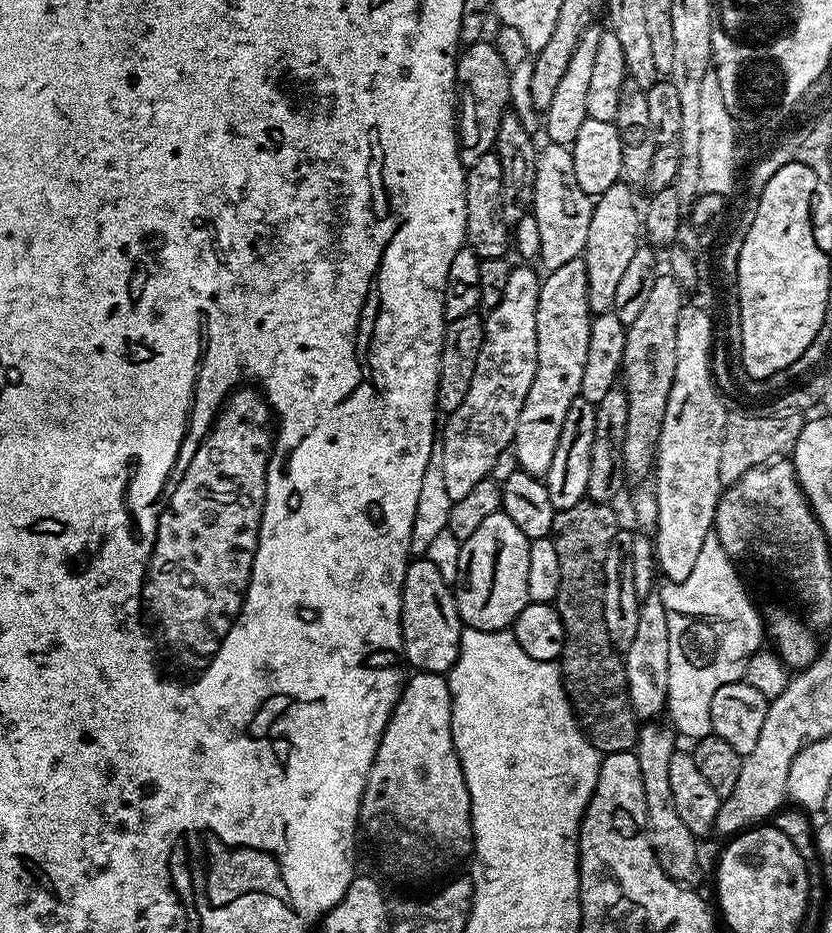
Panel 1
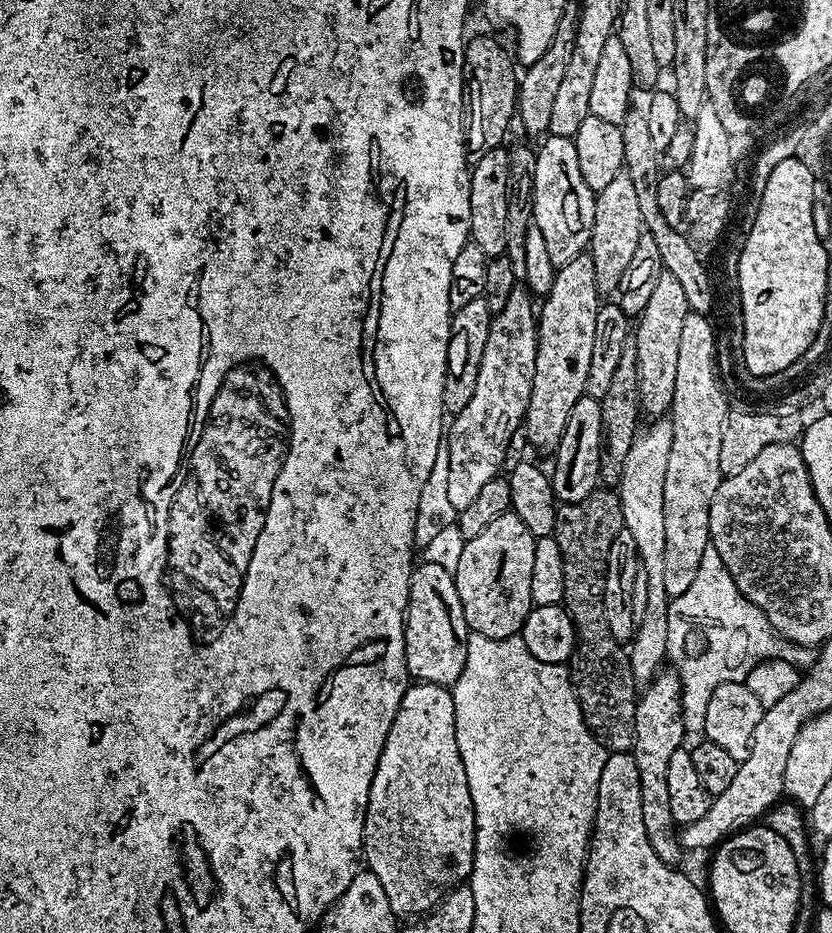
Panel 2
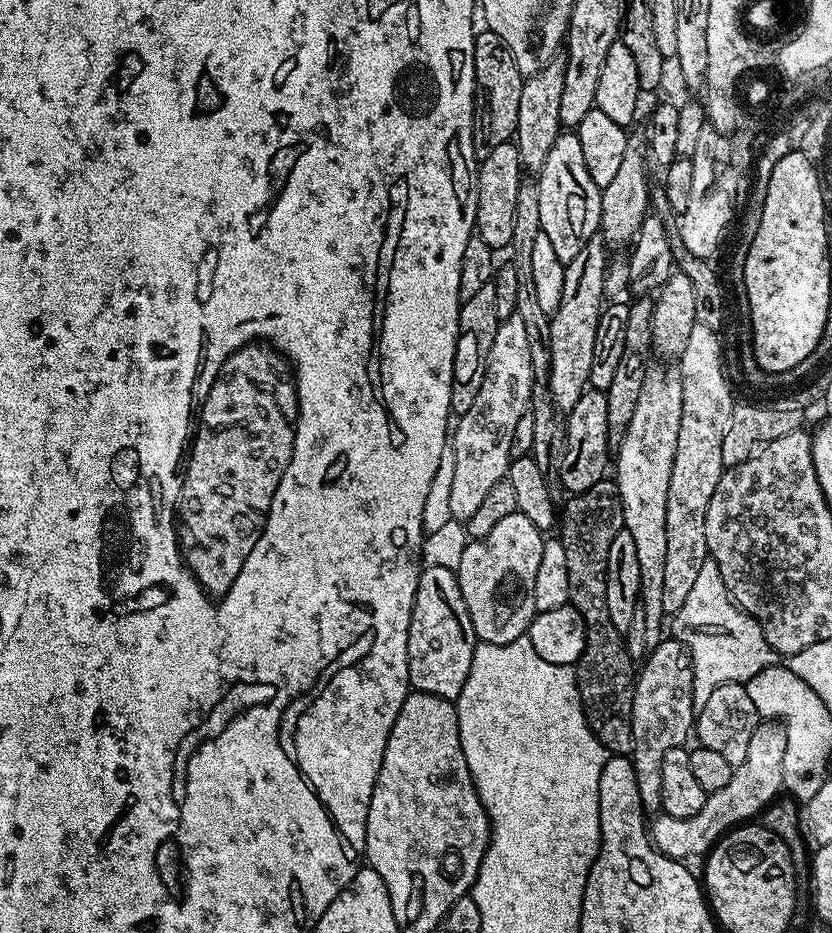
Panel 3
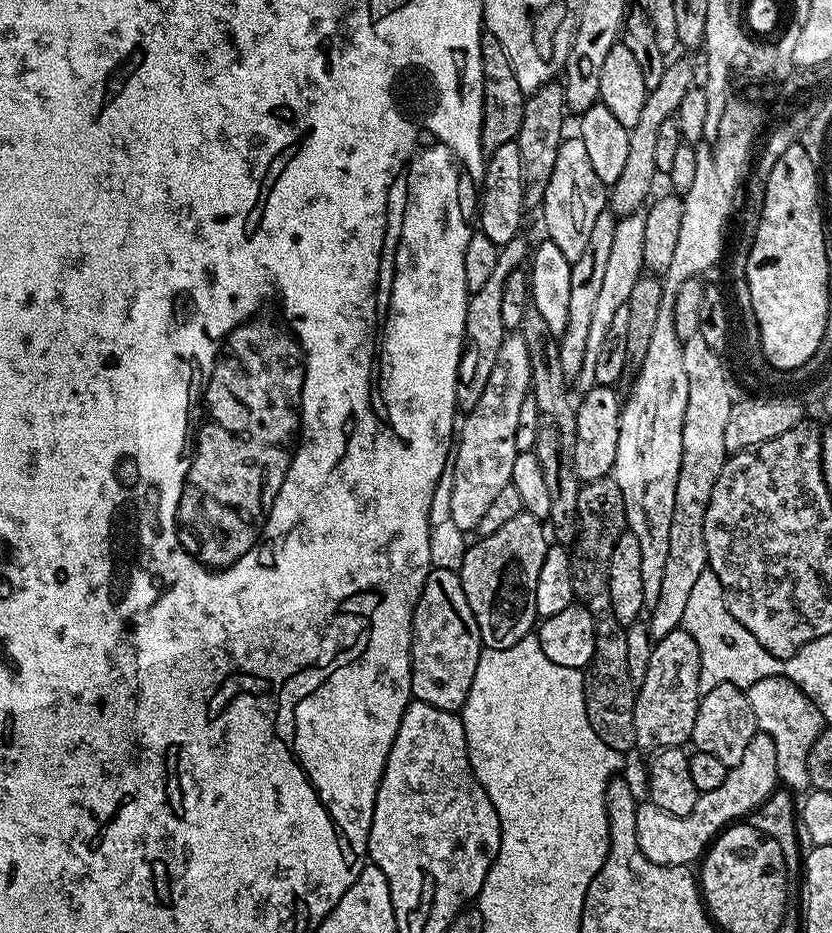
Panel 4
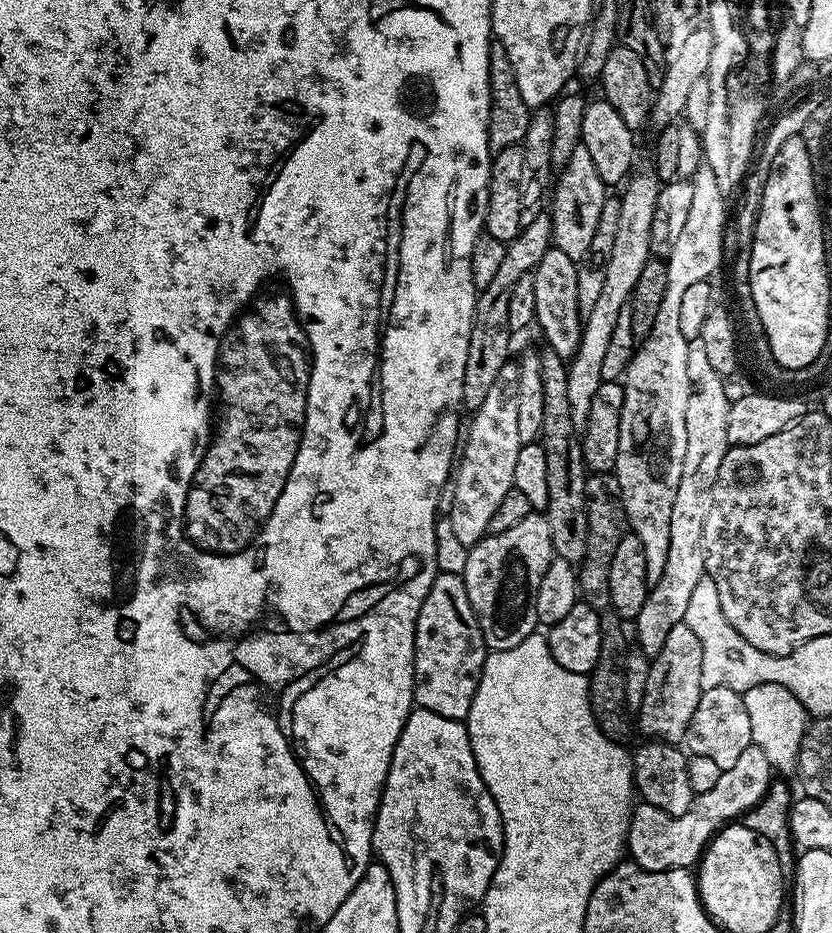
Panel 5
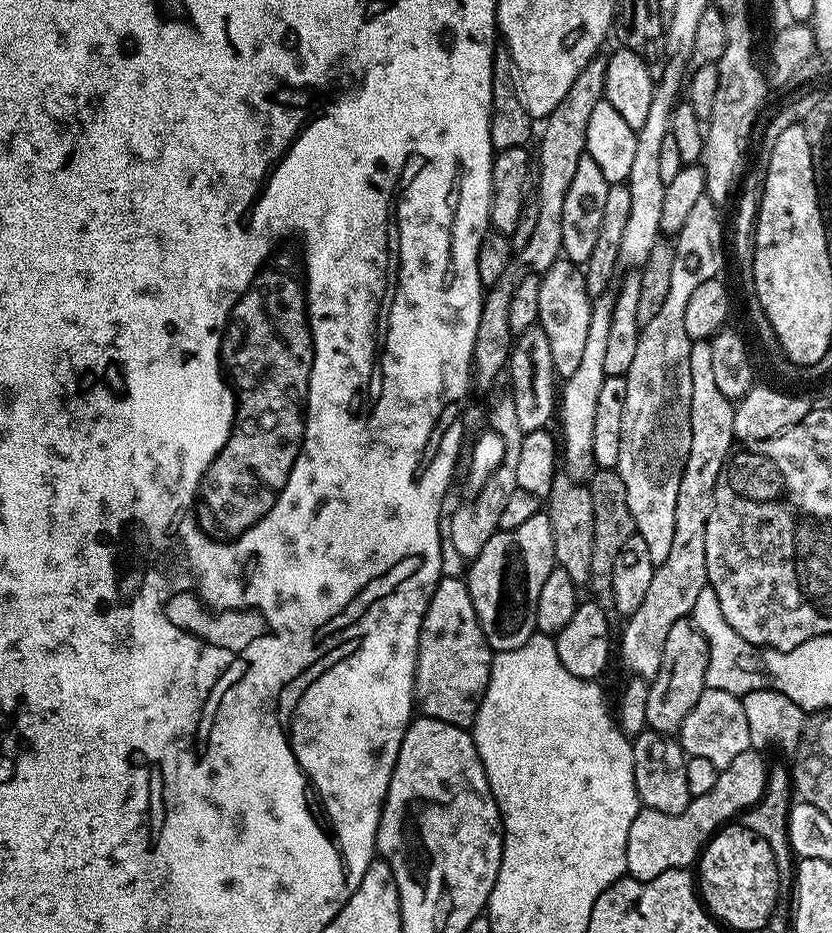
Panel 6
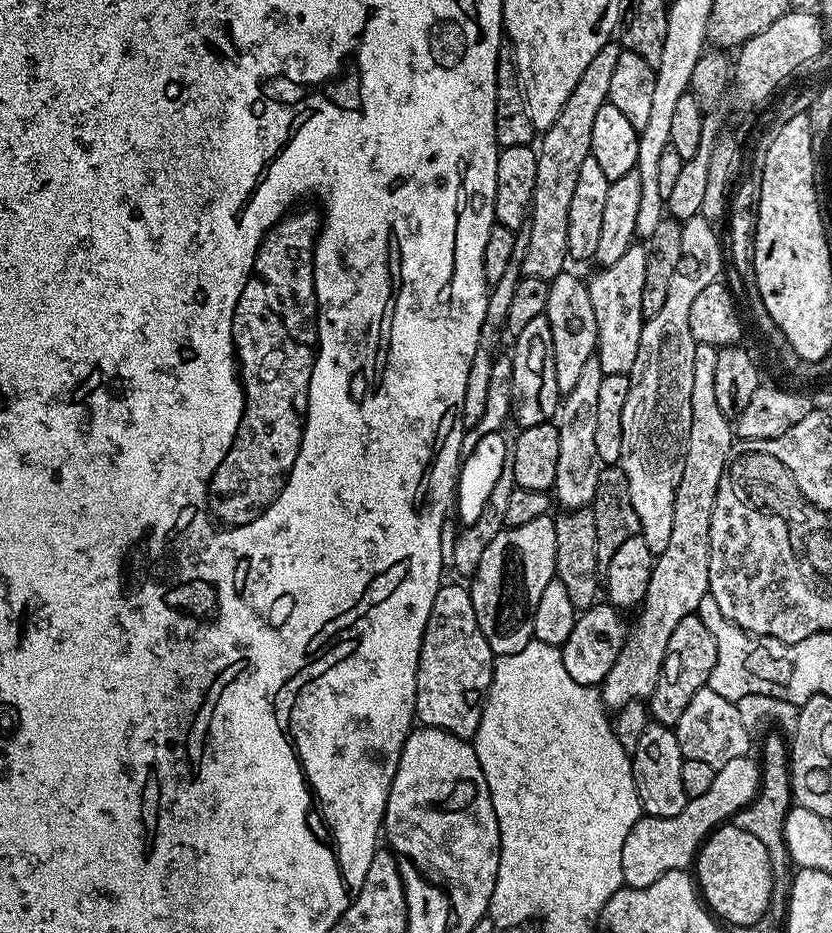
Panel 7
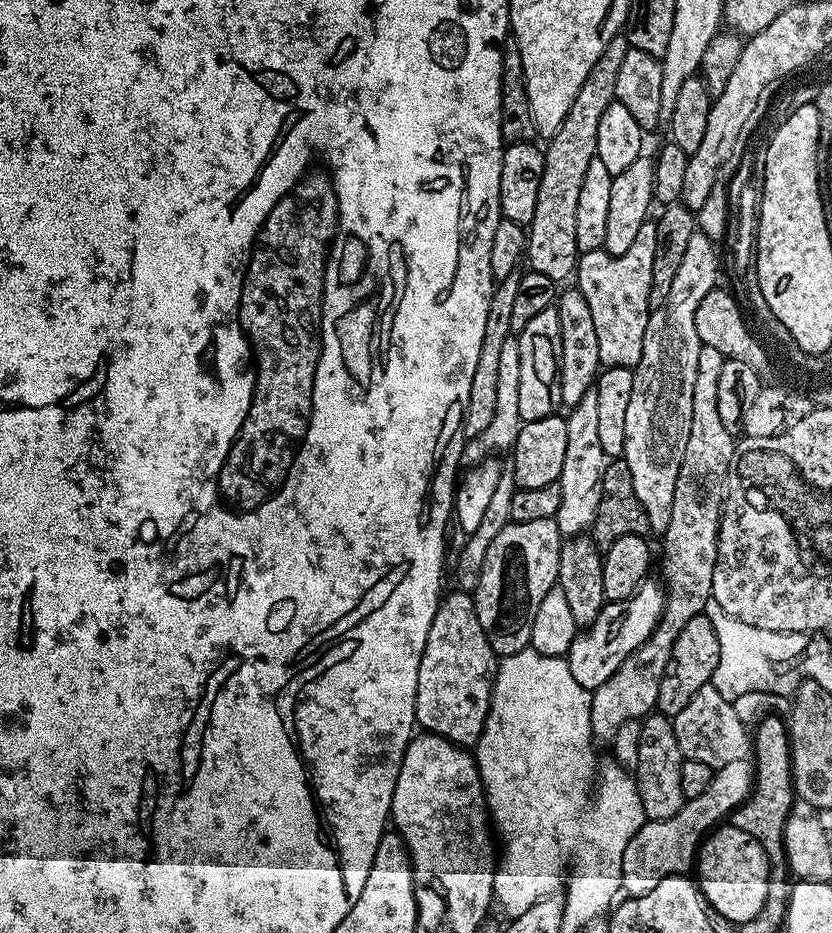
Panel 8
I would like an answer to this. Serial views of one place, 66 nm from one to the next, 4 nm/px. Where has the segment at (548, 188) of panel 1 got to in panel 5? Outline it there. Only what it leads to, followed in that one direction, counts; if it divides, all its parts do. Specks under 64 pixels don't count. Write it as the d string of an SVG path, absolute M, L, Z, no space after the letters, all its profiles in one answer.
M583 146L575 148L568 161L559 169L550 192L550 215L552 218L552 242L554 247L562 250L572 260L580 262L590 253L590 241L594 239L594 230L598 230L598 217L602 214L602 206L606 199L606 185L598 178L598 170L594 170L594 161L590 158L590 150Z

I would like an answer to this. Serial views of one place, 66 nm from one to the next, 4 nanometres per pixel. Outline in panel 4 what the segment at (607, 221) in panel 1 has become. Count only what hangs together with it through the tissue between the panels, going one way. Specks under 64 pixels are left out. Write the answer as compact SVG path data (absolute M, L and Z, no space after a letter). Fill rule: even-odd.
M673 59L665 67L662 82L658 82L657 88L648 93L637 124L628 129L630 154L626 154L626 166L622 170L618 182L611 185L606 196L607 207L618 218L628 216L632 212L639 212L645 207L646 201L649 199L648 191L652 188L652 179L657 179L658 176L656 163L654 162L654 153L656 153L658 143L658 130L661 129L662 122L675 117L678 106L682 106L682 98L686 94L686 90L693 87L692 64L688 60L680 59ZM644 199L646 199L645 204Z

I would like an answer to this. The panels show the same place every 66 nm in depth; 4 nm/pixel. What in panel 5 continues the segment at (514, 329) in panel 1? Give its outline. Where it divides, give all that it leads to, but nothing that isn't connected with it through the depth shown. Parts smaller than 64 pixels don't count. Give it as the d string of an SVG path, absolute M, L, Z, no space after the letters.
M509 362L502 366L502 371L498 373L498 378L494 381L494 386L490 386L486 399L482 401L482 406L478 406L471 413L472 425L467 425L466 440L468 445L461 447L458 452L458 463L454 468L454 479L450 487L454 490L454 502L447 512L451 521L455 536L459 541L471 546L489 535L488 527L490 518L494 518L495 511L498 510L502 498L511 490L514 482L514 466L518 462L518 450L521 442L518 436L518 374L519 367L515 363Z

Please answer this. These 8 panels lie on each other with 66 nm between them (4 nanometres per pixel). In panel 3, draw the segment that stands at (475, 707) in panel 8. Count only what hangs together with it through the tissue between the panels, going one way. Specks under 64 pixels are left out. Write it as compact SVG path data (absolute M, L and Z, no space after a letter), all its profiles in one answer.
M427 566L418 578L408 631L408 682L417 692L434 694L455 702L470 678L478 641L470 610L462 598L455 571L443 566Z

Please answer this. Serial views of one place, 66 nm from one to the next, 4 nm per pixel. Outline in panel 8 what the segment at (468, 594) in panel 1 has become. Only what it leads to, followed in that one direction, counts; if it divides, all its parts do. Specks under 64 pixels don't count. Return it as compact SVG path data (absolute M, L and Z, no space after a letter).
M538 518L538 522L510 522L490 542L474 599L478 622L482 622L482 630L497 657L518 654L531 645L530 630L538 605L550 589L557 587L561 543L555 519L546 518Z

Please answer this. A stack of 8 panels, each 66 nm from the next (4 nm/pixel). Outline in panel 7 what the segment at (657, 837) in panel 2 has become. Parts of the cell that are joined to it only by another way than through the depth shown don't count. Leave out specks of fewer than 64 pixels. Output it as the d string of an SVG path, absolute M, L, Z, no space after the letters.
M698 614L682 618L674 634L670 634L670 646L666 646L666 658L658 674L658 686L654 686L654 694L646 701L651 719L658 724L675 726L686 706L690 706L690 698L706 687L710 670L714 670L714 662L718 662L718 646L714 642L714 634L706 630L706 622L702 622Z

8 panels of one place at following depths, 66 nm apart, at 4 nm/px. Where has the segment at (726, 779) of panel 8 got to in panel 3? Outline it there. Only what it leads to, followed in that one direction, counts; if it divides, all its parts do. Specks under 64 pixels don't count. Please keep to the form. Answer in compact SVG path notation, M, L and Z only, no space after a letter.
M771 718L757 724L746 750L746 762L733 767L730 782L722 786L722 790L711 793L694 818L683 820L660 814L651 821L650 839L657 852L681 862L687 861L687 856L703 857L712 851L716 841L729 830L759 817L765 806L781 795L784 786L782 758L785 754L786 730L783 724Z

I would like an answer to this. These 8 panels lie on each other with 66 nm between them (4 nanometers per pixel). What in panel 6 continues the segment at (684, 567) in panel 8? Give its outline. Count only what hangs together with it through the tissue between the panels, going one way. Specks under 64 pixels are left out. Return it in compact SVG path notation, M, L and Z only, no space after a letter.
M708 340L695 341L690 350L690 454L686 458L686 466L682 474L682 482L678 486L678 506L674 510L674 543L670 546L670 554L666 562L657 564L654 578L650 578L650 586L646 589L646 598L634 614L623 621L624 633L618 636L618 656L620 664L633 677L651 681L658 674L658 666L662 666L662 650L666 646L666 637L674 622L691 617L694 601L708 582L706 574L706 522L714 506L714 490L716 479L734 448L734 404L718 390L713 377L712 356Z

